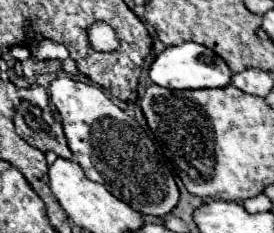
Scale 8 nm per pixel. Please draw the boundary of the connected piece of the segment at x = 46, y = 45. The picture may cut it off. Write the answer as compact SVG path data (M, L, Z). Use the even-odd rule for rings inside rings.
M42 42L34 52L32 56L36 60L66 60L70 54L68 54L68 48L64 48L64 44L54 44L54 42Z

